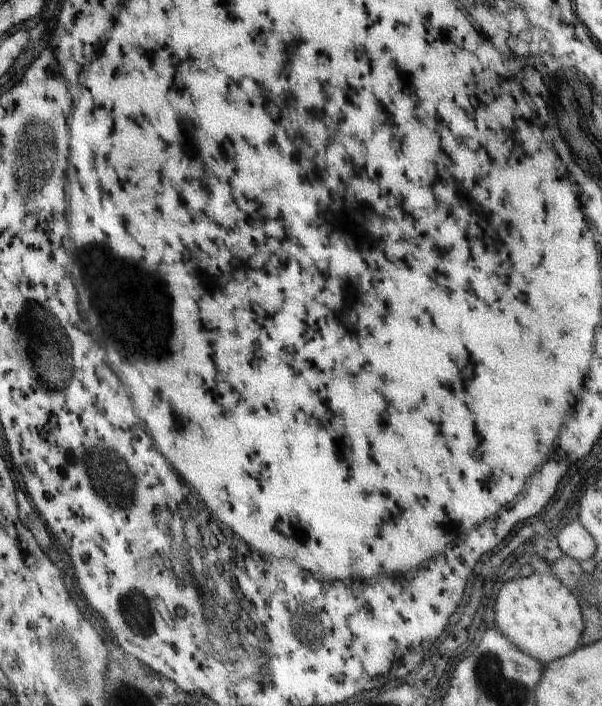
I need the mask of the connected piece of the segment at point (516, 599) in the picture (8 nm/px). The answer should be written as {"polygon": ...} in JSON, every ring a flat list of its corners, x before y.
{"polygon":[[549,571,509,578,493,596,493,622,509,642,525,655,546,665,578,646,584,622,579,600]]}

